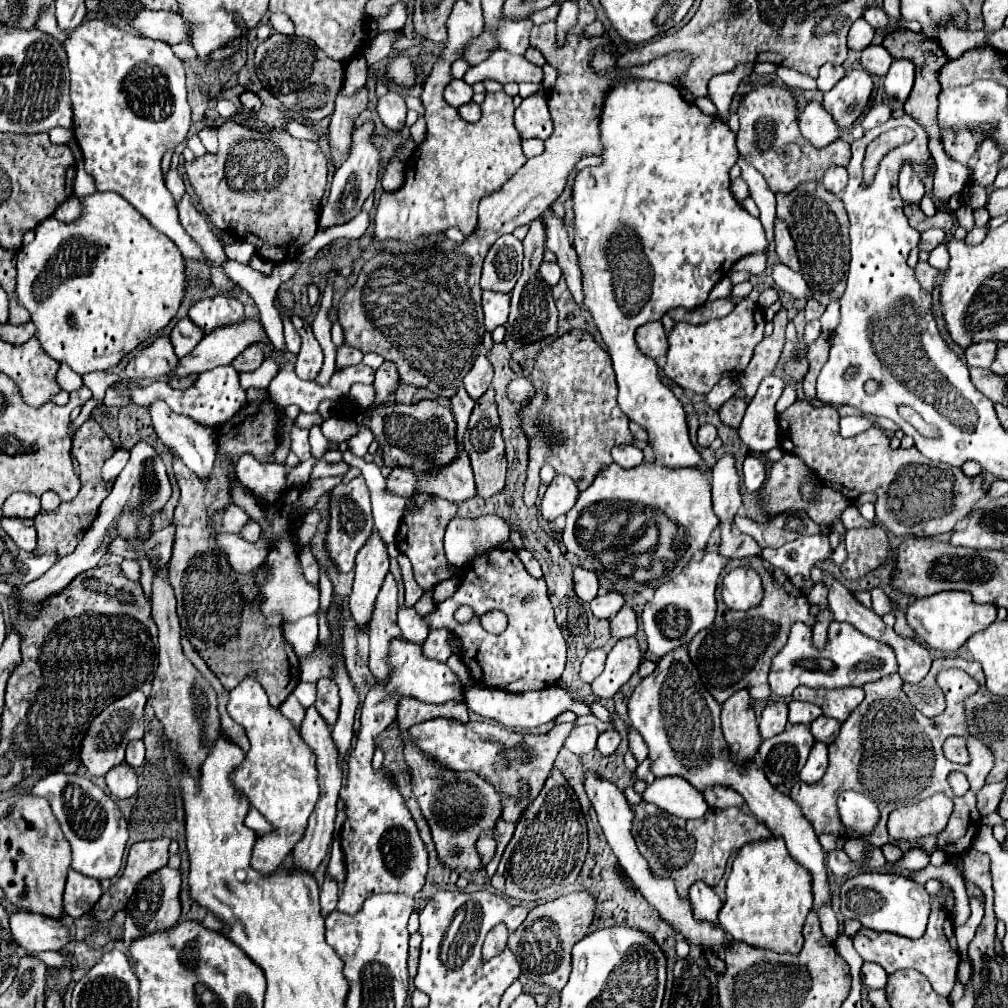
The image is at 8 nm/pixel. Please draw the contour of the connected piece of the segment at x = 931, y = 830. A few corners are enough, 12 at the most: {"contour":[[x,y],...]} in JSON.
{"contour":[[934,794],[888,816],[892,840],[938,836],[952,800]]}

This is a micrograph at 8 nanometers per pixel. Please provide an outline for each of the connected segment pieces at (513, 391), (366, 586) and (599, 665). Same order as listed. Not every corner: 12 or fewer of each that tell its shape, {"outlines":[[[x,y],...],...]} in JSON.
{"outlines":[[[528,378],[508,384],[508,396],[514,402],[526,402],[534,392]],[[374,530],[356,556],[350,612],[358,626],[372,616],[388,572],[386,542]],[[606,648],[590,650],[580,666],[580,678],[592,682],[600,676]]]}

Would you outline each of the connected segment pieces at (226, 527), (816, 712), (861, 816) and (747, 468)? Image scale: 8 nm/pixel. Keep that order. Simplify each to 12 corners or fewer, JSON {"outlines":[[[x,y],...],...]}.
{"outlines":[[[228,504],[220,532],[240,534],[250,516],[238,504]],[[812,702],[788,704],[790,724],[810,724],[822,714]],[[858,792],[837,802],[848,838],[870,832],[880,818],[876,802]],[[748,456],[742,464],[748,492],[760,490],[766,478],[764,458]]]}

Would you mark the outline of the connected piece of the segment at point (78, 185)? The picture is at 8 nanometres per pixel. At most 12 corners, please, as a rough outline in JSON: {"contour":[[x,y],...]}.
{"contour":[[84,162],[76,164],[73,184],[76,196],[95,193],[94,179],[84,169]]}

